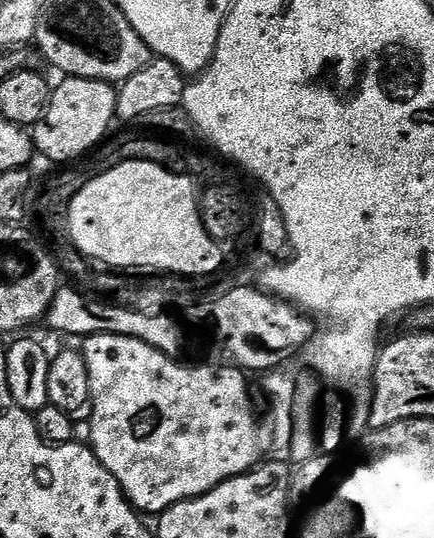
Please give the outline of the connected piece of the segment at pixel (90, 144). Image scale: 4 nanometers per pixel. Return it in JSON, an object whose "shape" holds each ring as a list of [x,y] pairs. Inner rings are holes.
{"shape":[[[69,76],[62,80],[51,89],[47,109],[33,126],[33,145],[38,156],[40,153],[51,161],[71,163],[82,158],[82,153],[90,154],[108,136],[111,124],[116,124],[117,89],[110,81]]]}

